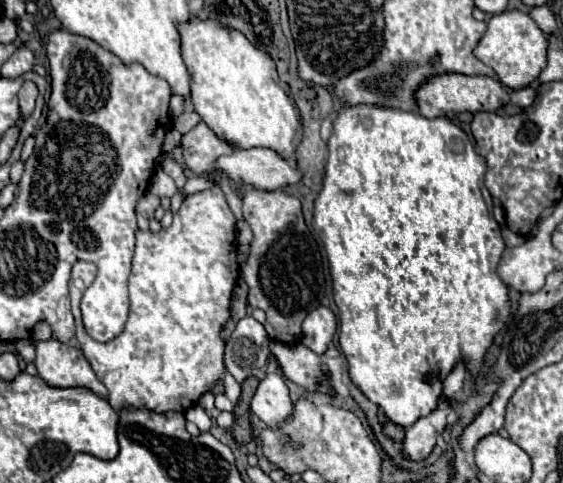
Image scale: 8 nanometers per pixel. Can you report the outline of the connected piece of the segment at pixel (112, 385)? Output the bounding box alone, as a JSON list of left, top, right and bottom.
[69,186,239,412]

